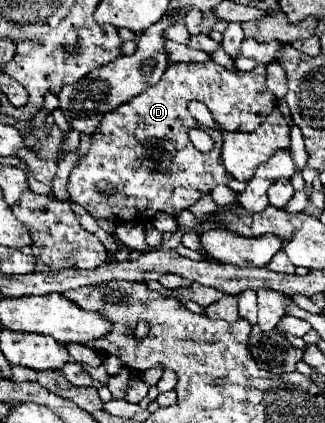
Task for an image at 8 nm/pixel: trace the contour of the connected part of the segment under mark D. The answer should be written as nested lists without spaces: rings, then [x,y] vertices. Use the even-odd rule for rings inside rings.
[[[214,61],[170,65],[168,71],[162,75],[162,79],[154,87],[134,97],[130,103],[122,103],[122,107],[108,111],[102,117],[98,131],[92,135],[90,151],[82,157],[80,165],[72,169],[70,173],[70,181],[68,181],[70,201],[80,203],[96,221],[108,221],[114,225],[124,219],[130,219],[132,211],[140,219],[152,219],[158,211],[178,215],[182,209],[198,201],[202,195],[210,193],[212,187],[232,181],[232,175],[220,165],[222,133],[224,131],[254,131],[266,119],[266,115],[274,109],[274,105],[276,105],[276,99],[266,89],[266,67],[254,67],[254,71],[242,73],[242,71],[228,71]],[[190,101],[202,101],[210,109],[218,125],[216,129],[206,129],[206,133],[214,139],[214,149],[208,155],[194,149],[192,141],[188,139],[188,129],[198,125],[196,119],[188,113]],[[100,181],[106,181],[108,185],[112,185],[114,189],[112,195],[98,191]]]

